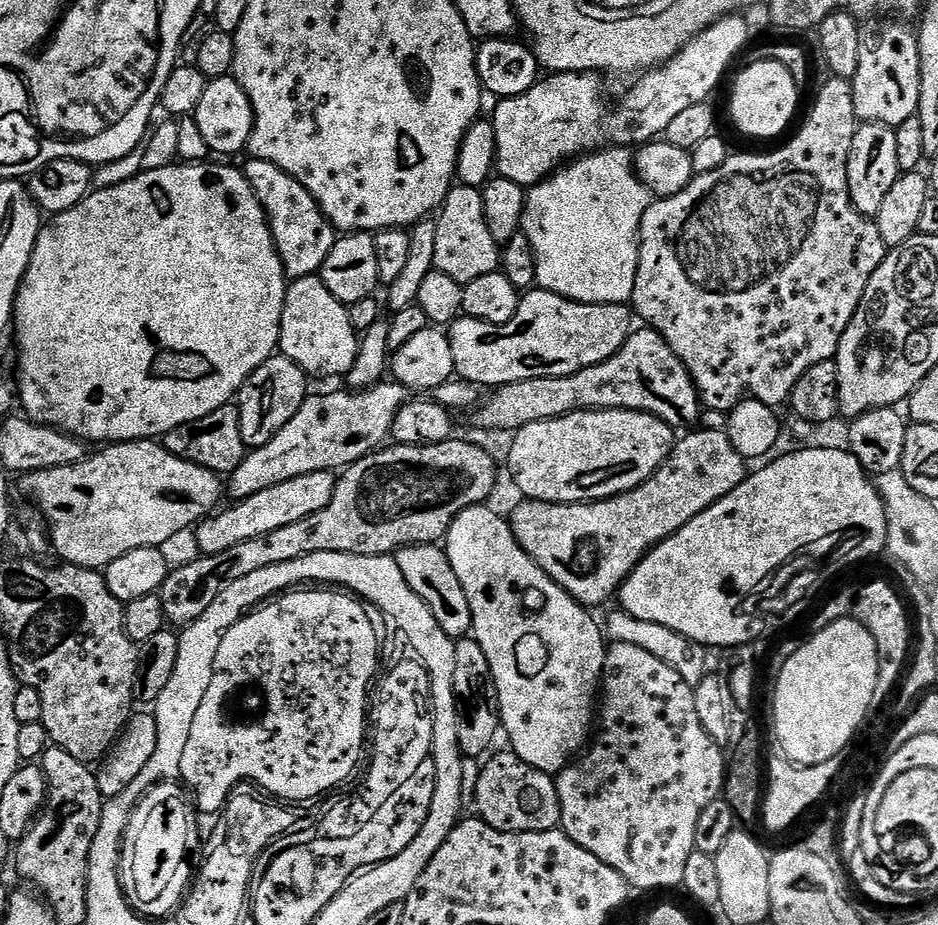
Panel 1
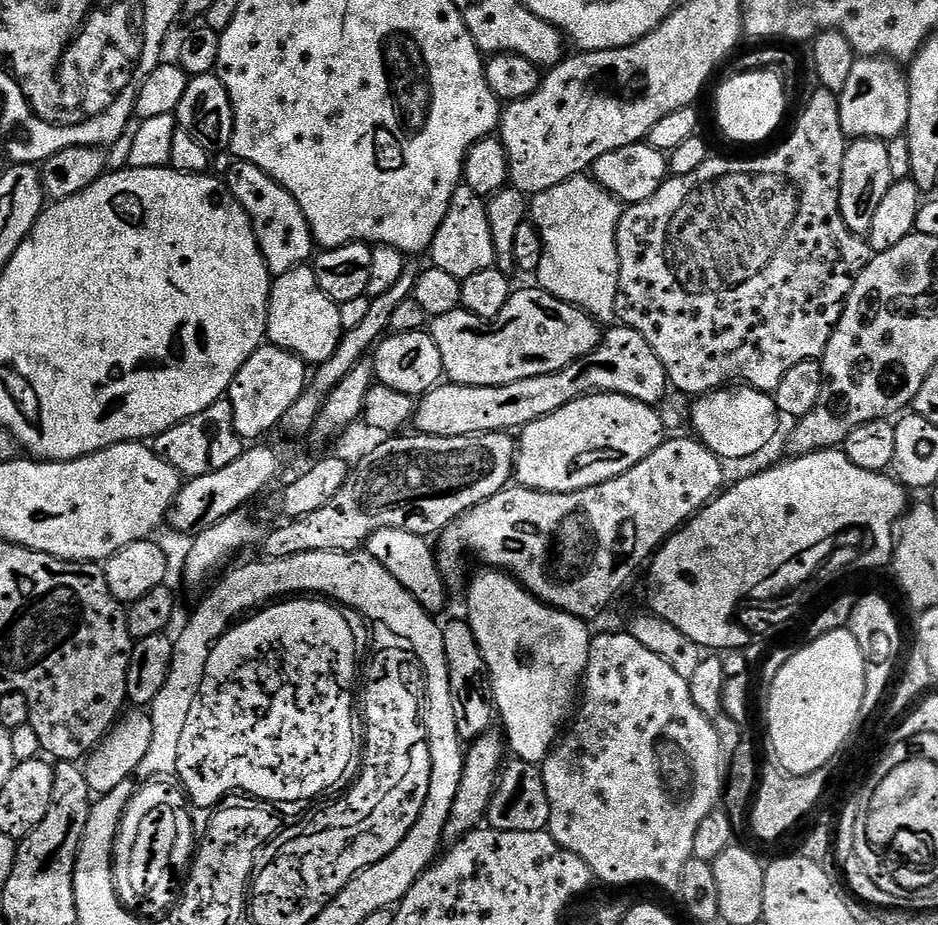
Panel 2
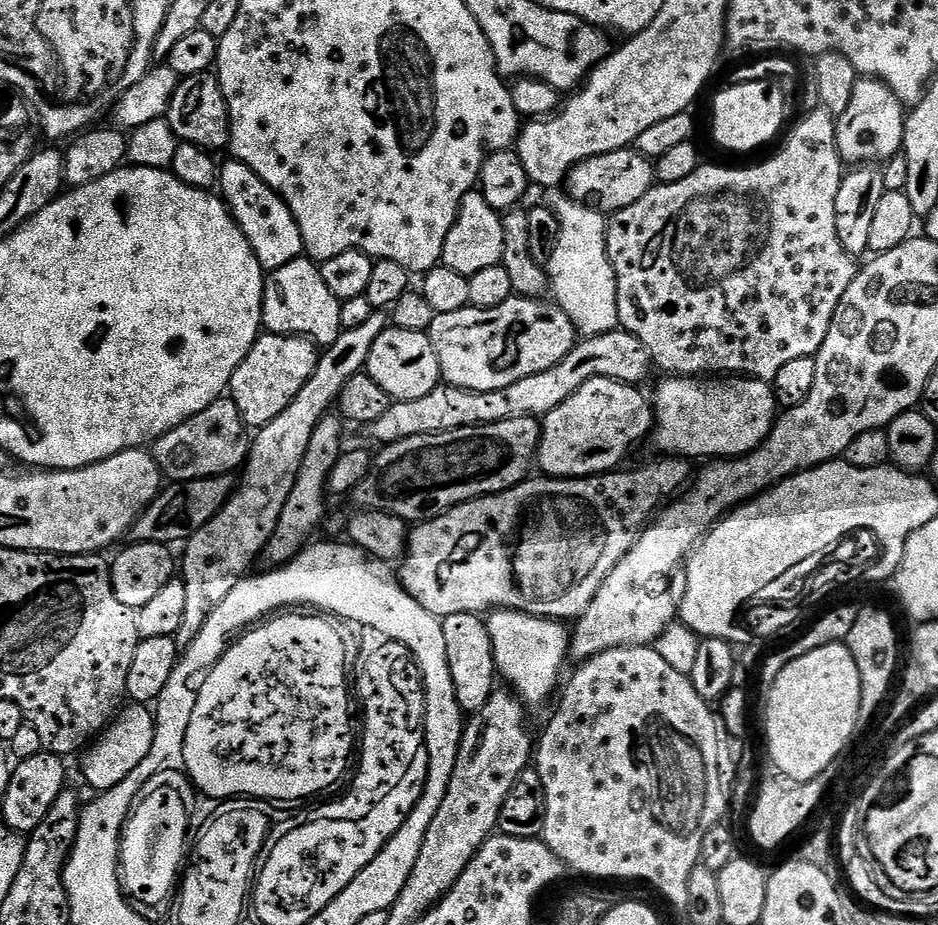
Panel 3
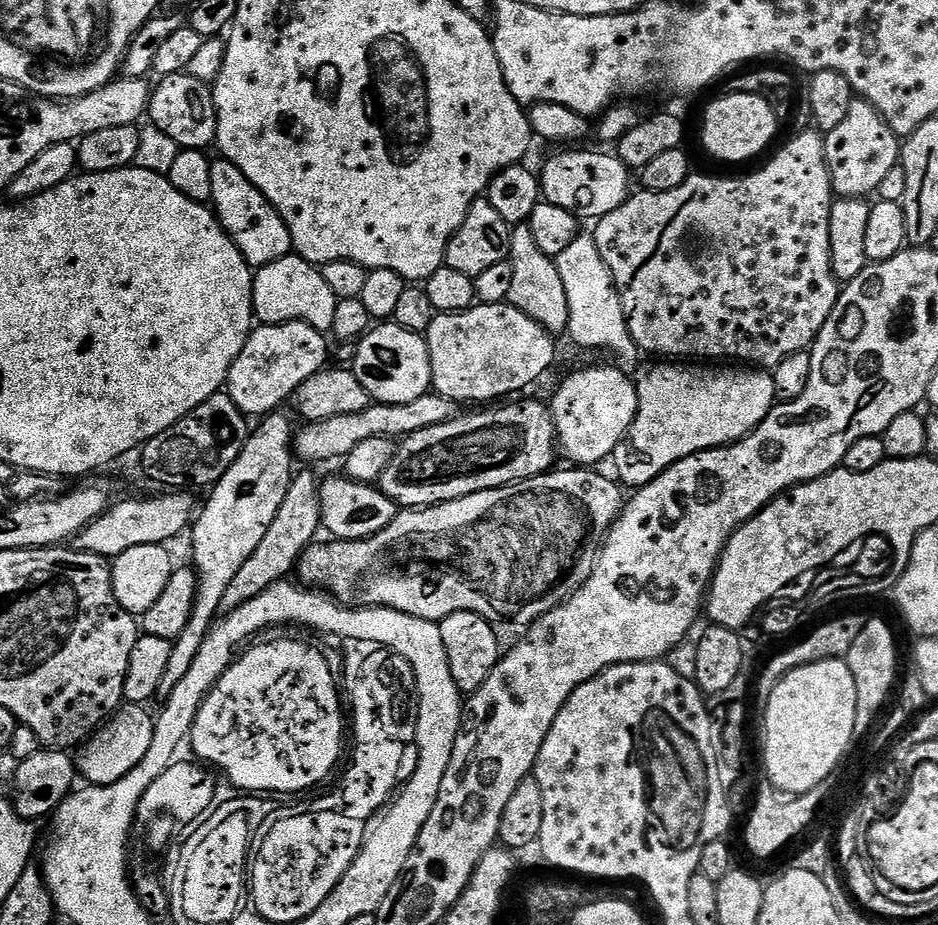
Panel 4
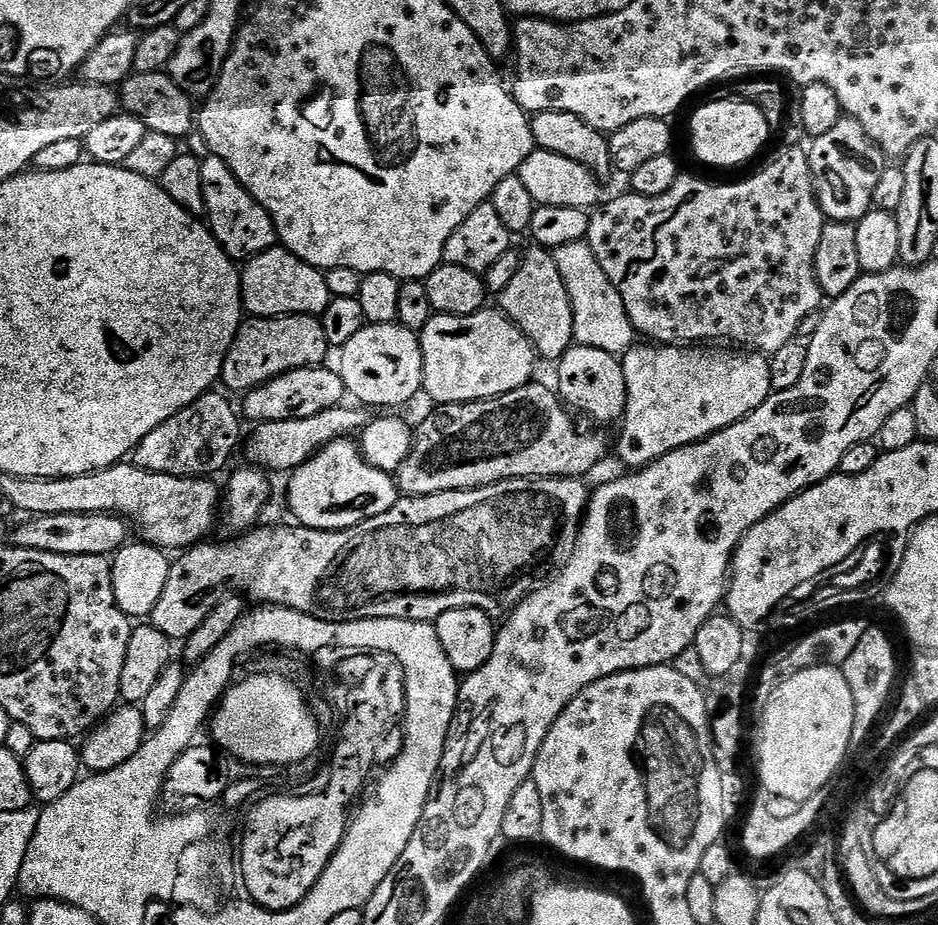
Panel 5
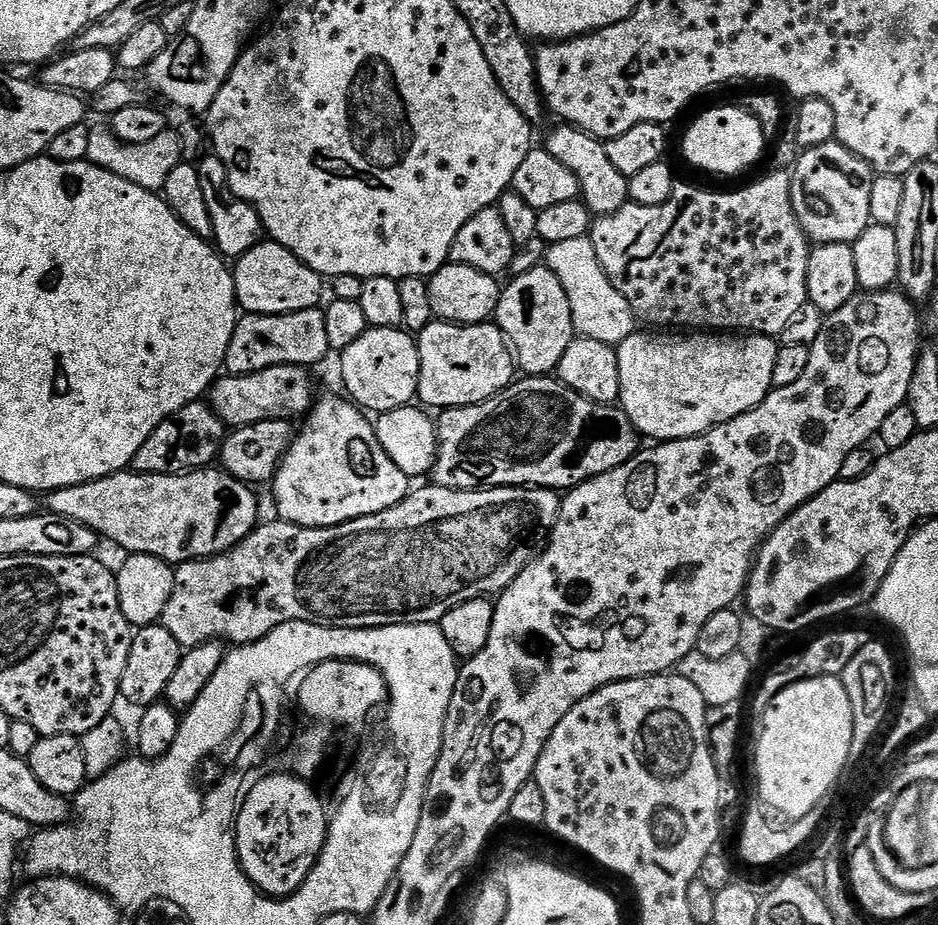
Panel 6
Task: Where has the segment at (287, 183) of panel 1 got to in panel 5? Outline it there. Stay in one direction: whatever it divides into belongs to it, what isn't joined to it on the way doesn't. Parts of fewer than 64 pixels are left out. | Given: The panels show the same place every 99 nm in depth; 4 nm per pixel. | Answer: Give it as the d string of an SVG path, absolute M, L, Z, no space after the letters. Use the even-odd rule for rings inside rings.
M211 154L205 155L200 161L202 166L202 194L206 198L206 223L211 228L214 238L226 250L231 260L247 262L266 250L277 247L276 227L268 211L258 203L238 182L238 178L222 162L222 158Z

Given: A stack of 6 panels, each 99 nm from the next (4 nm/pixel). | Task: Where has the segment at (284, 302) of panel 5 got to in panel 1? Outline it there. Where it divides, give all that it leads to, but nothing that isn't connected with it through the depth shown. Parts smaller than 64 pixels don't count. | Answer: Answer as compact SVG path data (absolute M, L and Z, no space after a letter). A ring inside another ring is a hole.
M319 275L298 278L289 283L286 302L282 306L279 351L290 358L309 377L347 377L358 354L360 336L350 322L347 307L326 290Z

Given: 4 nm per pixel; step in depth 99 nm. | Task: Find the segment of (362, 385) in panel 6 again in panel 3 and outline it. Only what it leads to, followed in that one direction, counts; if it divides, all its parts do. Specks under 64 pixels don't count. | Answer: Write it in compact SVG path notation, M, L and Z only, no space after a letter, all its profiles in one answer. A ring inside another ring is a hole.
M387 327L370 346L366 371L393 401L413 400L430 394L437 384L441 383L438 354L434 354L434 346L430 342L427 332L402 330L401 328Z

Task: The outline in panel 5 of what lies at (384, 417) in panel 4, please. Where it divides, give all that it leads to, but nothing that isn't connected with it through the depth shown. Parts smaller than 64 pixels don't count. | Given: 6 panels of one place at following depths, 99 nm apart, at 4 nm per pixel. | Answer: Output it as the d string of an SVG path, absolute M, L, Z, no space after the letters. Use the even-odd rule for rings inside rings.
M360 406L348 407L331 408L322 414L313 414L312 417L301 420L269 420L261 423L257 427L260 429L249 440L248 437L246 440L248 456L252 459L249 461L272 474L275 472L288 474L301 468L311 456L319 454L330 442L343 440L353 434L363 432L370 419L369 413Z

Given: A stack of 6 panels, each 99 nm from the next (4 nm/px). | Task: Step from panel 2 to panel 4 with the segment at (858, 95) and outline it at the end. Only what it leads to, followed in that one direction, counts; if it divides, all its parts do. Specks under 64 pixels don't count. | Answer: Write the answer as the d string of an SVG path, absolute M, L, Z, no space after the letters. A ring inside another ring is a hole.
M859 98L853 99L846 119L824 136L824 149L832 179L832 191L840 198L871 197L883 176L894 170L902 160L901 137L890 130L874 105Z

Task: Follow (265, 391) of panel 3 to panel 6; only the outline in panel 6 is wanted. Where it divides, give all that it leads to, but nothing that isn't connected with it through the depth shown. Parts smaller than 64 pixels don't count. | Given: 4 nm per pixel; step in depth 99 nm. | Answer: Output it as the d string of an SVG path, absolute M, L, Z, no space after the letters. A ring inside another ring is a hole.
M314 307L281 316L241 315L230 338L224 366L229 376L245 376L279 364L313 366L327 356L330 349L326 342L326 318L319 307Z

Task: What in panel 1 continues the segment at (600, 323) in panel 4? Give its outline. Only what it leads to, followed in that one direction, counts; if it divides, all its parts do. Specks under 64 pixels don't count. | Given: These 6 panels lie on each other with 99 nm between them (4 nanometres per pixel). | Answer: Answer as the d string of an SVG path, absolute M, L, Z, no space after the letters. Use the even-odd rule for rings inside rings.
M605 146L589 152L527 189L522 231L530 238L536 259L536 284L567 300L587 304L628 304L638 274L640 227L654 199L634 171L634 156L627 147Z

